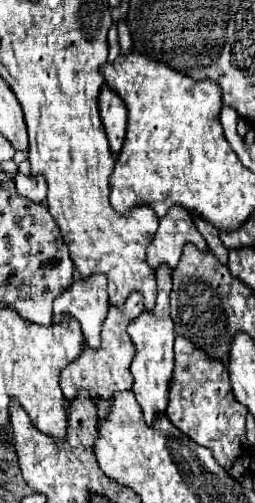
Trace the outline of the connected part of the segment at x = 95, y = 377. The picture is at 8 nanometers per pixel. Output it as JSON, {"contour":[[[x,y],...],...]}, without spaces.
{"contour":[[[131,292],[129,298],[125,300],[123,308],[109,306],[109,312],[107,312],[107,318],[105,318],[105,324],[101,330],[101,348],[89,348],[89,344],[85,344],[85,348],[81,350],[81,356],[77,356],[77,360],[73,360],[73,364],[65,366],[61,372],[61,390],[67,400],[75,398],[79,390],[89,390],[91,394],[111,400],[113,392],[131,388],[133,376],[129,372],[129,366],[135,356],[135,346],[129,340],[125,328],[127,328],[129,320],[137,318],[141,312],[143,312],[141,292]]]}

